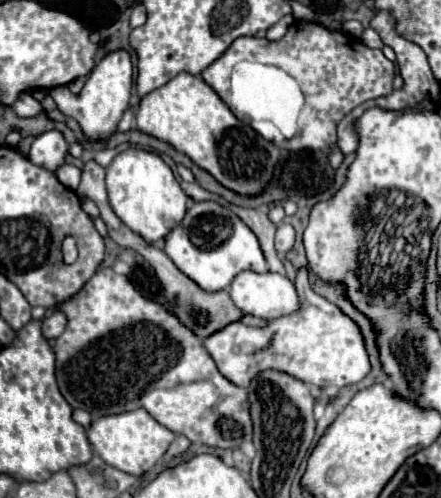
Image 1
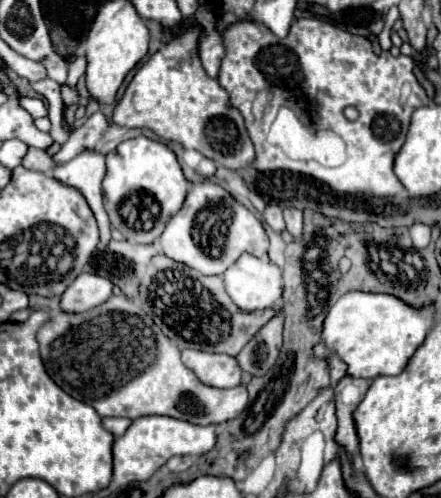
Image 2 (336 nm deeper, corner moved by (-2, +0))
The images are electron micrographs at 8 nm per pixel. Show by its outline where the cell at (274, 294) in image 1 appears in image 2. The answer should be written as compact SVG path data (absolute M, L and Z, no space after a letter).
M244 253L226 273L224 285L242 311L276 307L282 299L282 269L268 259Z

